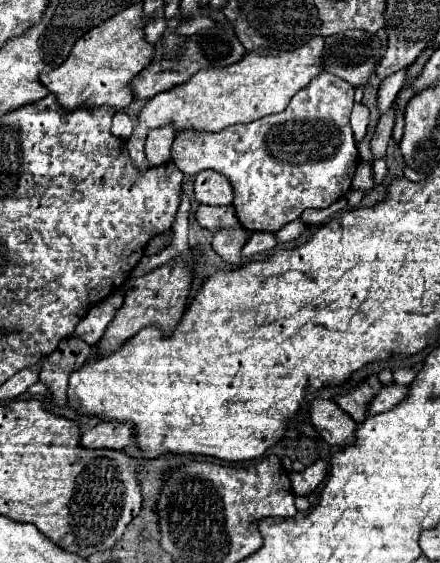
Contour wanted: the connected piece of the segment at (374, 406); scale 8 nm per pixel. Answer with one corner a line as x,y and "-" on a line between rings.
389,384
389,386
383,386
369,402
369,408
367,412
369,414
379,414
379,412
385,412
385,410
391,410
395,404
399,404
407,394
407,386
399,386
399,384

